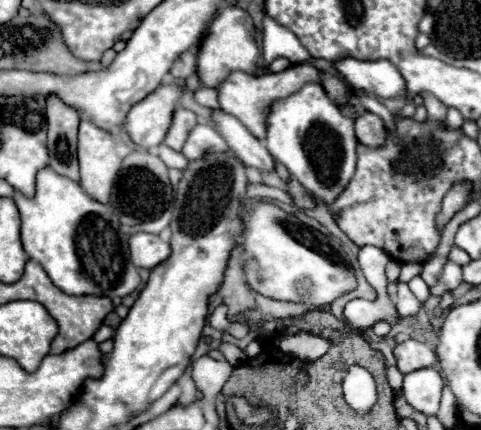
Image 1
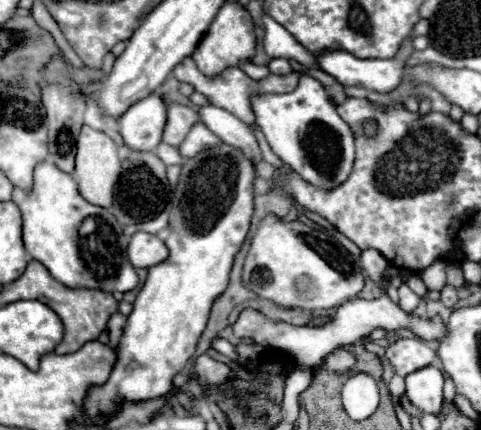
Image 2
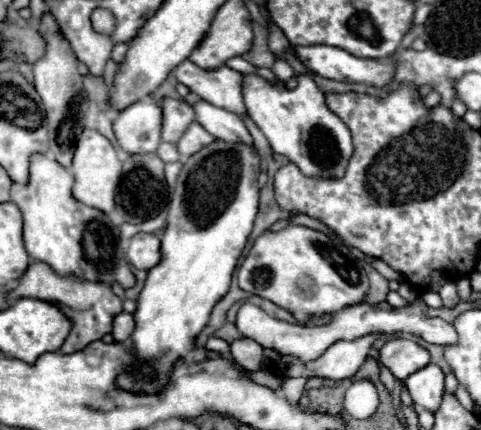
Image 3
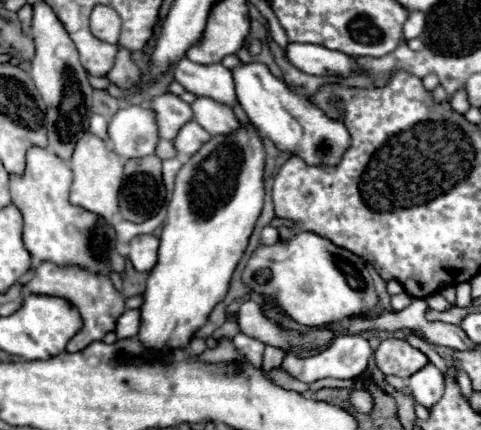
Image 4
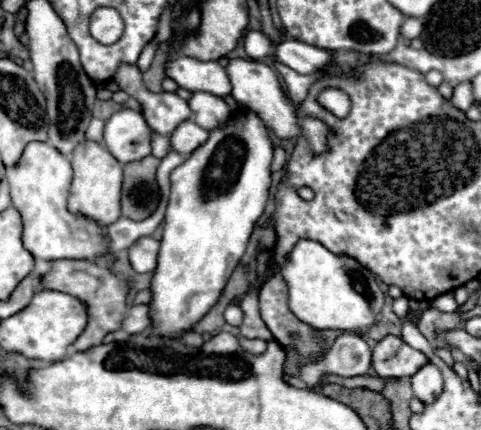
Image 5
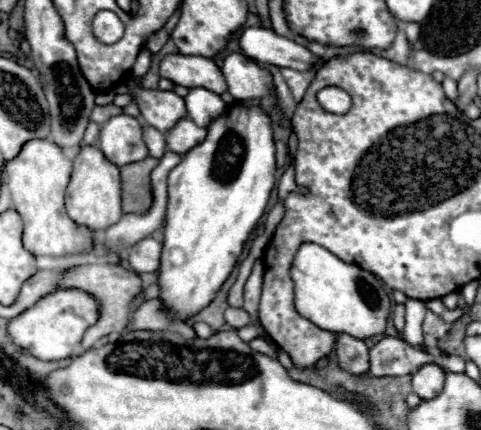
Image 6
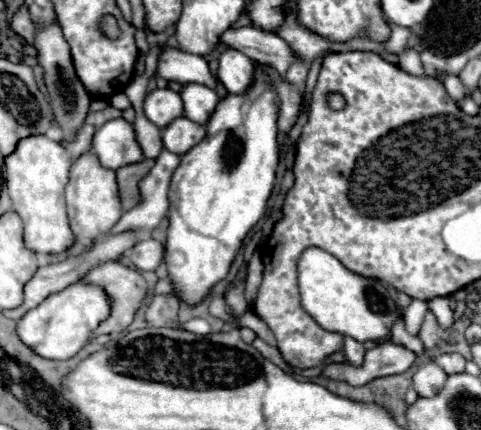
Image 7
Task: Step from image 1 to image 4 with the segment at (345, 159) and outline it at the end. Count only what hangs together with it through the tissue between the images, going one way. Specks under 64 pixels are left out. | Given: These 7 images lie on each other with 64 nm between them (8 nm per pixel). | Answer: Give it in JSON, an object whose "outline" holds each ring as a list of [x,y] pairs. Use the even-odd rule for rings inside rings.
{"outline":[[[242,64],[234,68],[232,74],[240,106],[260,134],[272,140],[280,152],[298,154],[308,166],[338,166],[344,152],[350,148],[350,134],[340,120],[328,118],[308,96],[292,92],[284,80],[274,78],[264,64]]]}

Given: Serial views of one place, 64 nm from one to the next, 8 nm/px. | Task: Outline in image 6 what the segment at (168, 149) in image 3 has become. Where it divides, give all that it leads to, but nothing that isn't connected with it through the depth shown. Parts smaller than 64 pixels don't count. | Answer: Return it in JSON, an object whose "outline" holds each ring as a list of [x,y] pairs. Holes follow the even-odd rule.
{"outline":[[[144,126],[144,140],[154,158],[162,158],[166,152],[166,136],[152,126]]]}

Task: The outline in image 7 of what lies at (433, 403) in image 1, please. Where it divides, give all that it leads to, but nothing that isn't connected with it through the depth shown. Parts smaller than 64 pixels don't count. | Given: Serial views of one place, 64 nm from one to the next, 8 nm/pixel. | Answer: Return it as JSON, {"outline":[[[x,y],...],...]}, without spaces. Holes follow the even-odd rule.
{"outline":[[[428,360],[414,374],[414,390],[418,392],[418,396],[430,398],[430,396],[434,396],[434,394],[440,392],[440,388],[446,382],[446,378],[448,378],[446,372],[438,364],[434,364],[432,360]]]}

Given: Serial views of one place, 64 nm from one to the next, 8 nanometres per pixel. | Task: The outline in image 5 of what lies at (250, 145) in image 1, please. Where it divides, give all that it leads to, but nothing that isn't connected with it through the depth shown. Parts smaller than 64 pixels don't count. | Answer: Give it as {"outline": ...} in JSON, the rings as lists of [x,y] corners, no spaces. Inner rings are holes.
{"outline":[[[194,92],[188,104],[192,110],[194,122],[200,124],[208,132],[226,126],[228,120],[232,118],[230,106],[222,98],[208,92]]]}

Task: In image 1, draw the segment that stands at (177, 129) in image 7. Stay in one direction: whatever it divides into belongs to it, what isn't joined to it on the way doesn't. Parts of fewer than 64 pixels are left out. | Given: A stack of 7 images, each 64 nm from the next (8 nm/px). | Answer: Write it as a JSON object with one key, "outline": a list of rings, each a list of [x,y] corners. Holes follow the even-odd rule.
{"outline":[[[198,124],[190,132],[182,148],[182,154],[188,160],[198,160],[198,158],[204,158],[208,152],[226,152],[226,150],[228,150],[226,140],[218,134],[218,130],[214,130],[208,124]]]}

